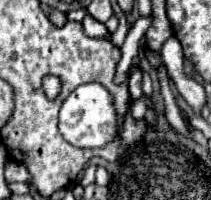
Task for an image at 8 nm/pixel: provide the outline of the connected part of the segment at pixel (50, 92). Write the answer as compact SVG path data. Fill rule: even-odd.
M48 74L48 76L42 78L42 88L44 88L46 98L52 100L52 98L56 98L56 96L60 94L60 90L62 90L62 82L60 82L60 78Z

